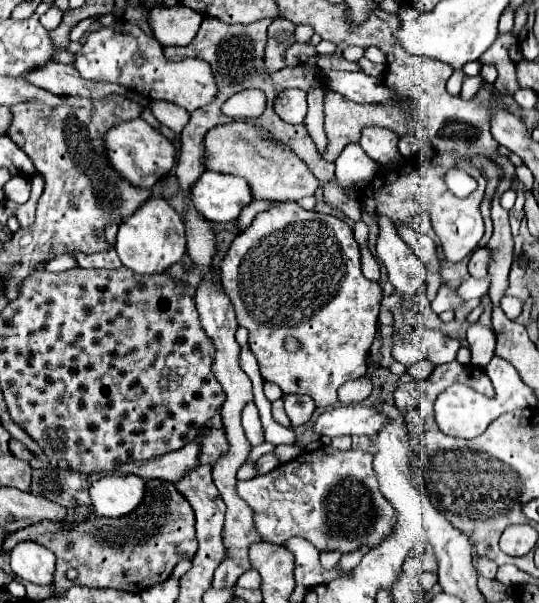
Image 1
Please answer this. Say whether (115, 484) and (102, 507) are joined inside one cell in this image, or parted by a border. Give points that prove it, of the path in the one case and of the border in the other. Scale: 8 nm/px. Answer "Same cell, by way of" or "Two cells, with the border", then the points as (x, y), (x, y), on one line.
Same cell, by way of (103, 504)

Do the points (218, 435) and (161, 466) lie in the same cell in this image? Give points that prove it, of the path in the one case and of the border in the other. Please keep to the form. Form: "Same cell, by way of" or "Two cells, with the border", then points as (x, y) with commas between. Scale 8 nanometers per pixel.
Two cells, with the border (200, 464), (198, 454), (200, 453), (200, 442), (202, 439), (202, 435)

